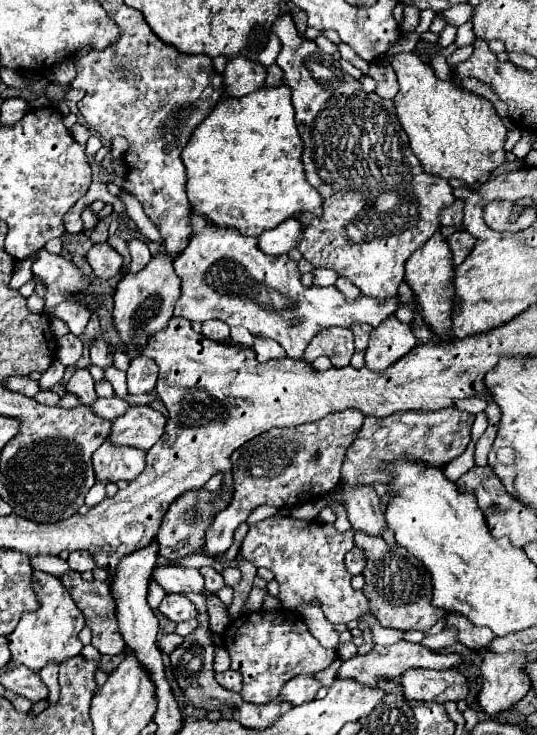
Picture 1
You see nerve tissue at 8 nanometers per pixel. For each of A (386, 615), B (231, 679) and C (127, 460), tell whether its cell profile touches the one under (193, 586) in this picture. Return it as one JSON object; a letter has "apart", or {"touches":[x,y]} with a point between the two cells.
{"A":"apart","B":"apart","C":"apart"}

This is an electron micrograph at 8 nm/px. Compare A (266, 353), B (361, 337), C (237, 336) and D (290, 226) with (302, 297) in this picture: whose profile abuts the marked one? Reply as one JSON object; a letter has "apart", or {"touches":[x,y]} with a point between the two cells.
{"A":{"touches":[275,341]},"B":{"touches":[362,322]},"C":{"touches":[244,327]},"D":{"touches":[265,252]}}

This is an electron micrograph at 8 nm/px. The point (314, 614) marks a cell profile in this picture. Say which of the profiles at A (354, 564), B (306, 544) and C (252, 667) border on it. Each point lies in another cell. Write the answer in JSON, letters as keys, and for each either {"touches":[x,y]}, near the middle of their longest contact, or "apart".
{"A":"apart","B":{"touches":[325,616]},"C":{"touches":[312,634]}}

